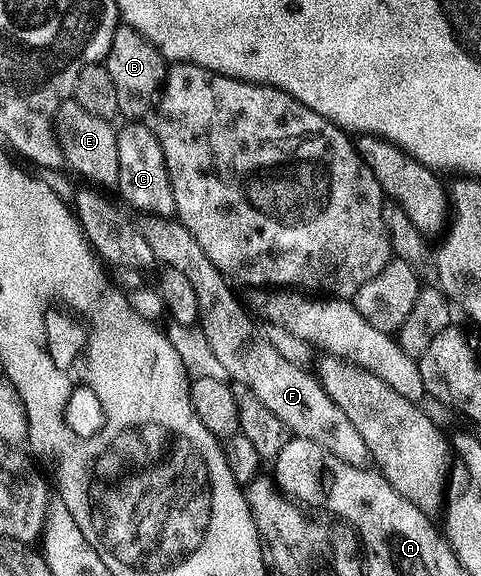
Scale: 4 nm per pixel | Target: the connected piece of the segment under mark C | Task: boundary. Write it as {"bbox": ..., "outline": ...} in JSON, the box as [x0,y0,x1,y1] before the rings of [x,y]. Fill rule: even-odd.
{"bbox":[116,122,175,218],"outline":[[[126,122],[123,128],[117,129],[116,150],[120,157],[120,178],[116,185],[119,192],[138,212],[146,212],[150,218],[170,218],[175,215],[172,182],[168,178],[168,166],[164,162],[164,150],[160,150],[160,142],[156,138],[153,127],[146,122]]]}

